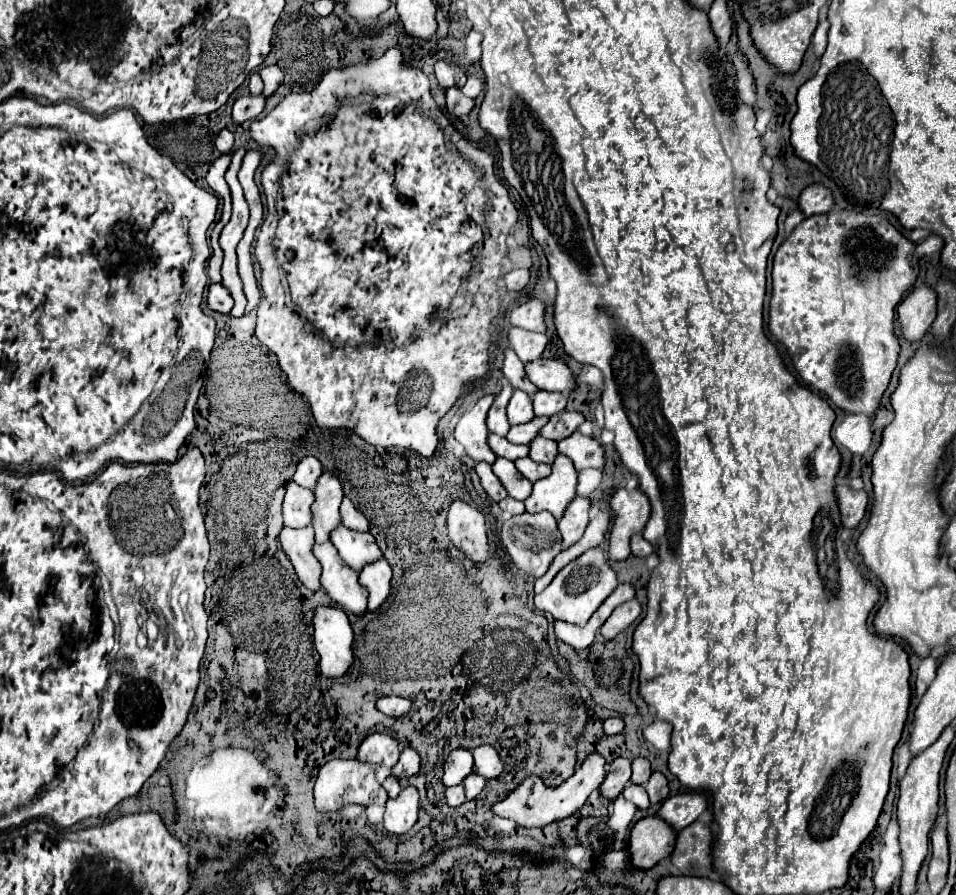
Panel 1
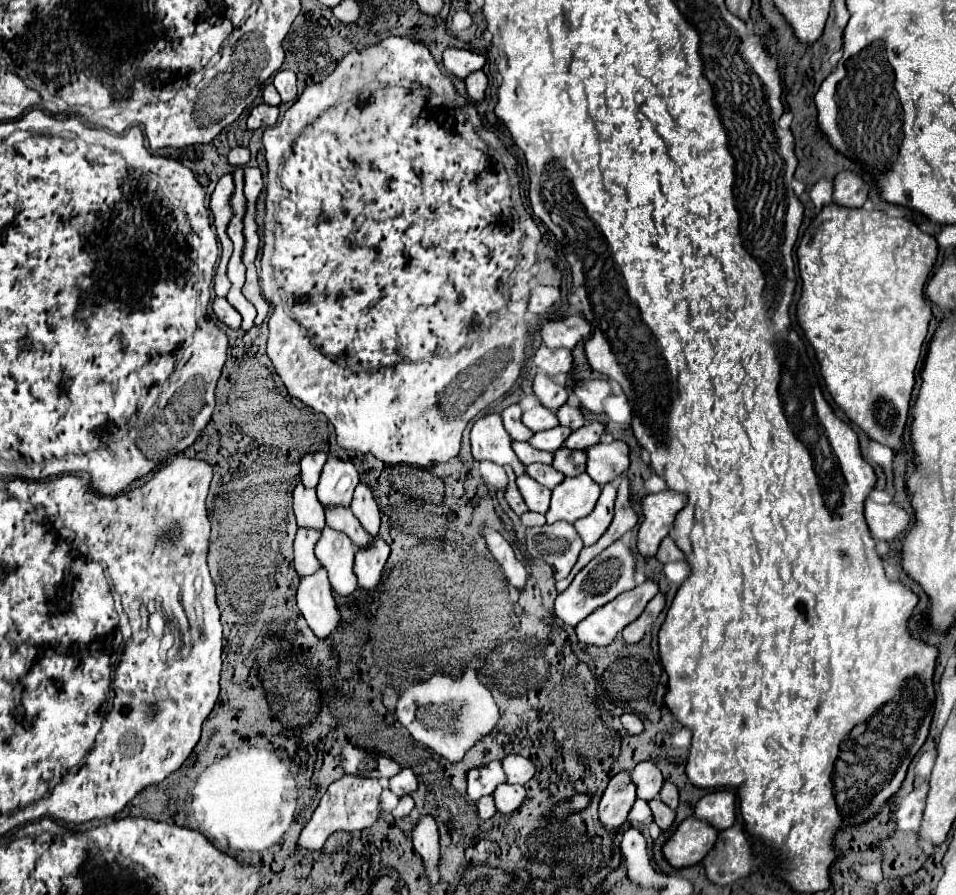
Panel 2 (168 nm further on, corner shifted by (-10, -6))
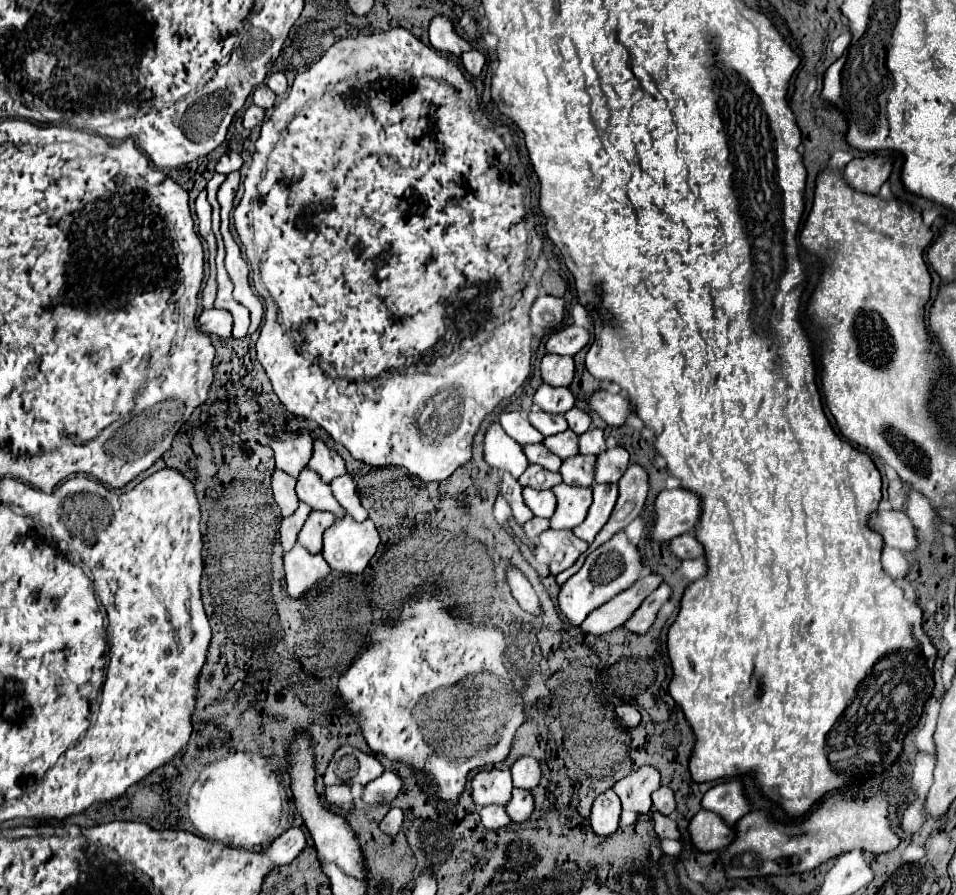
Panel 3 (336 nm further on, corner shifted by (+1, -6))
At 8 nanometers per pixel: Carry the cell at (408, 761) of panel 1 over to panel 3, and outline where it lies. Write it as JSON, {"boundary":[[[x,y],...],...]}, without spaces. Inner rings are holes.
{"boundary":[[[384,770],[384,774],[370,784],[366,784],[366,790],[362,794],[364,802],[378,802],[378,804],[390,804],[402,790],[404,782],[398,774]]]}

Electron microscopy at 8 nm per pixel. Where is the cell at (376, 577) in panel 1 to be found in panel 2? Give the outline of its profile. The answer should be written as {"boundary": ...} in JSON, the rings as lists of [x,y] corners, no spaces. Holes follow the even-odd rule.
{"boundary":[[[375,538],[367,548],[357,550],[353,570],[361,588],[373,590],[379,584],[387,558],[389,558],[389,544],[383,538]]]}

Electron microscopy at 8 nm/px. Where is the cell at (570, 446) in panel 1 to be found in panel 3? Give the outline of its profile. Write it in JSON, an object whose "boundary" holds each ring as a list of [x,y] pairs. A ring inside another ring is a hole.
{"boundary":[[[622,446],[606,448],[604,452],[600,452],[596,456],[594,482],[596,484],[618,482],[618,478],[622,476],[622,470],[626,470],[626,466],[628,466],[628,452]]]}

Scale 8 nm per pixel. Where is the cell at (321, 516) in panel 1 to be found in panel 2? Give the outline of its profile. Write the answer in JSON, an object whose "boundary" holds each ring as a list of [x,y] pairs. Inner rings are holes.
{"boundary":[[[329,456],[317,484],[317,498],[323,506],[349,506],[357,482],[359,472],[353,462]]]}

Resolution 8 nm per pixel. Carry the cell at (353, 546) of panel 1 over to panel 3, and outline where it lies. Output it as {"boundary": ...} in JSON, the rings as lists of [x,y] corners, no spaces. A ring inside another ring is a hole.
{"boundary":[[[308,468],[302,470],[302,474],[298,476],[296,494],[298,494],[300,502],[308,504],[312,510],[332,512],[336,518],[344,518],[344,516],[346,516],[346,510],[342,510],[342,506],[340,506],[338,500],[334,498],[330,486],[326,486],[326,484],[318,478],[318,474],[310,472]]]}

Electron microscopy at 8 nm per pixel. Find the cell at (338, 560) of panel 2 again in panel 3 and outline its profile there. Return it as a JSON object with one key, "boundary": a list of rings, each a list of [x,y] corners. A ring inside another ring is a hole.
{"boundary":[[[312,512],[310,518],[306,520],[306,524],[302,526],[300,534],[298,534],[300,544],[312,554],[320,554],[322,552],[322,536],[334,522],[336,522],[336,518],[332,514]]]}

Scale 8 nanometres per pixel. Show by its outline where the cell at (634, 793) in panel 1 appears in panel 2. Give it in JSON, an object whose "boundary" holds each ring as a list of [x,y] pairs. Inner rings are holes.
{"boundary":[[[659,798],[651,800],[649,802],[651,810],[653,810],[653,818],[655,818],[655,824],[661,828],[661,830],[669,830],[675,822],[675,810],[671,810],[669,806],[665,806]]]}

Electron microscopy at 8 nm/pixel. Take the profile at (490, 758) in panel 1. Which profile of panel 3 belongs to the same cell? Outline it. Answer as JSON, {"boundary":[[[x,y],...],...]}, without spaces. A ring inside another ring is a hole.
{"boundary":[[[518,758],[510,766],[510,774],[512,774],[512,784],[516,788],[532,790],[540,782],[540,766],[538,766],[538,760],[534,760],[534,758]]]}

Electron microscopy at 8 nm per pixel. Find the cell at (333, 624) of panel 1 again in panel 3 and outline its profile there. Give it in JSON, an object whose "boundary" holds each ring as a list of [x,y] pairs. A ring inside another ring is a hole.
{"boundary":[[[300,544],[284,554],[284,568],[286,568],[286,590],[290,598],[304,598],[308,592],[318,590],[320,584],[330,574],[330,566],[322,558],[322,554],[310,554]]]}

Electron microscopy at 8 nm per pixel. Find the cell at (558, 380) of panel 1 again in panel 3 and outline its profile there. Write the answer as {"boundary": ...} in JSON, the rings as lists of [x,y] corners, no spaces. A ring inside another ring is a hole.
{"boundary":[[[596,390],[586,398],[590,410],[594,410],[606,424],[620,426],[624,424],[626,416],[632,412],[632,406],[626,396],[610,394],[608,390]]]}

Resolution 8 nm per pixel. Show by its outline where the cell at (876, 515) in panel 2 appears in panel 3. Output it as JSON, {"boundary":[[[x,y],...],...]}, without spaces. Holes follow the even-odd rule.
{"boundary":[[[876,510],[870,516],[868,526],[882,536],[886,546],[898,548],[902,552],[912,552],[918,546],[916,536],[914,536],[914,526],[904,512],[880,512],[880,510]]]}

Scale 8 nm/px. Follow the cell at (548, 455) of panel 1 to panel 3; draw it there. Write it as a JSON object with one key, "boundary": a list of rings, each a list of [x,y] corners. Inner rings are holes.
{"boundary":[[[570,456],[566,460],[562,460],[560,470],[562,480],[566,484],[576,484],[576,486],[592,486],[594,482],[594,456]]]}

